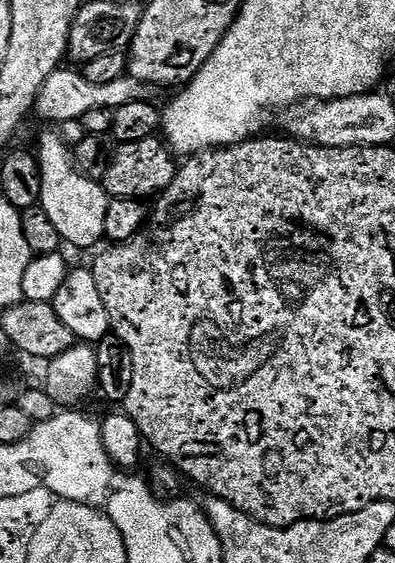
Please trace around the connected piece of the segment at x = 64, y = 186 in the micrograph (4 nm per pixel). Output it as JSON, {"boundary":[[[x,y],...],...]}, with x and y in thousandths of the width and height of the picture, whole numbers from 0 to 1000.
{"boundary":[[[122,229],[101,247],[101,313],[106,314],[106,343],[99,366],[116,371],[127,393],[147,405],[154,426],[165,433],[195,432],[213,439],[220,432],[256,430],[268,407],[268,371],[278,350],[266,343],[261,330],[246,320],[223,318],[192,298],[187,268],[162,252],[159,238]]]}

